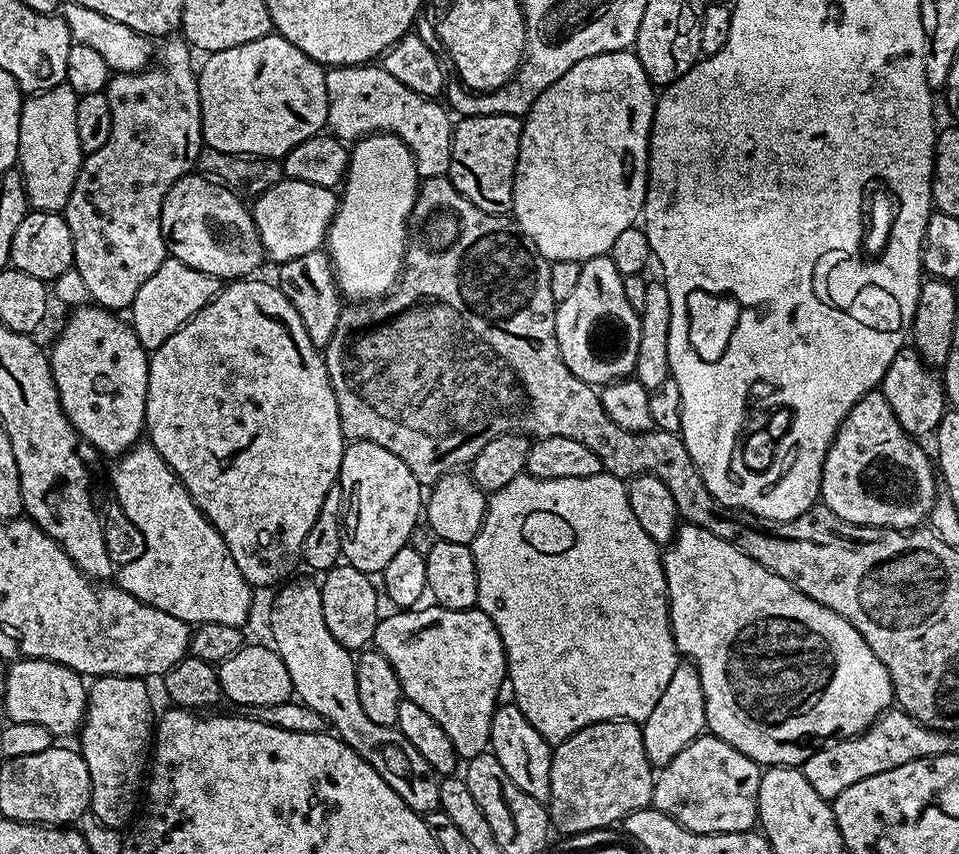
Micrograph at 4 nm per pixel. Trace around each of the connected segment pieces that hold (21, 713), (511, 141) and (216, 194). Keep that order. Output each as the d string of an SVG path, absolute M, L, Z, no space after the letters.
M21 658L11 665L4 680L4 708L11 722L34 722L53 737L79 733L88 708L85 677L53 660Z
M503 111L493 116L465 115L464 121L452 129L452 157L448 179L478 210L491 216L503 216L512 211L512 187L520 149L519 116L506 116Z
M203 174L186 175L169 190L162 206L160 225L164 246L171 259L181 260L194 270L218 276L221 281L231 282L251 277L255 273L252 271L260 263L265 263L264 247L260 245L260 235L256 232L256 223L252 221L249 205L232 189Z

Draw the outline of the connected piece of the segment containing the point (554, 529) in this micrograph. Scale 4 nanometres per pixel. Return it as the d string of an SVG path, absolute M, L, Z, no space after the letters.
M601 471L590 478L538 478L521 474L514 478L502 490L491 493L486 500L484 521L478 534L471 542L472 557L478 574L477 605L494 622L498 634L502 638L502 646L508 663L507 683L512 684L512 696L517 708L522 710L526 722L542 734L547 744L557 745L566 742L578 730L603 720L635 720L642 722L650 718L650 710L662 698L662 690L670 678L674 678L674 670L678 663L676 643L672 637L672 623L668 617L668 591L664 577L664 561L661 549L642 530L638 518L634 518L634 510L630 510L628 486L625 481Z

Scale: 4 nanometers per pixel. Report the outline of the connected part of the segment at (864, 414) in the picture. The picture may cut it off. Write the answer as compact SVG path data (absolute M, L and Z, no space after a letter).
M873 390L866 393L852 407L850 414L846 414L828 445L820 479L820 500L823 507L829 508L834 514L838 514L838 518L851 524L863 524L870 528L919 529L929 519L938 497L938 476L934 471L933 461L932 464L928 461L920 444L923 443L919 439L902 430L883 391Z

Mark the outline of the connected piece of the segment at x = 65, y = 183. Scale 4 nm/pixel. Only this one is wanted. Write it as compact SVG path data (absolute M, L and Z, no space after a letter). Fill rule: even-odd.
M67 83L58 85L45 92L29 95L20 110L20 154L18 171L24 178L24 192L28 195L29 205L41 212L63 213L74 190L76 175L80 173L81 163L86 155L78 142L78 97Z

